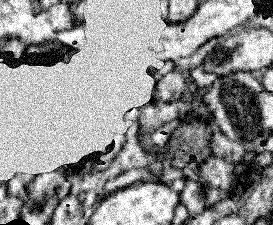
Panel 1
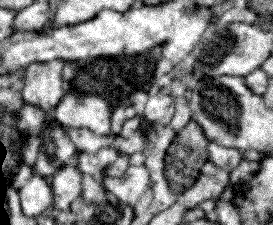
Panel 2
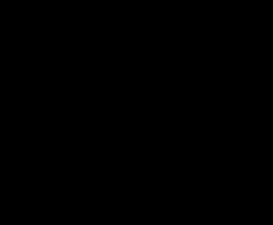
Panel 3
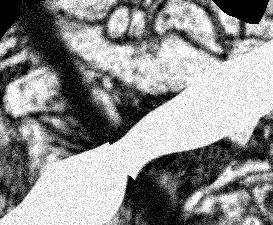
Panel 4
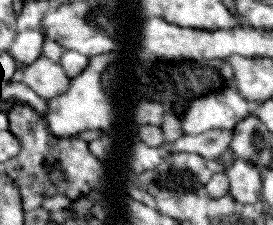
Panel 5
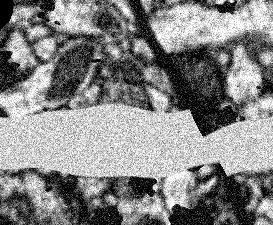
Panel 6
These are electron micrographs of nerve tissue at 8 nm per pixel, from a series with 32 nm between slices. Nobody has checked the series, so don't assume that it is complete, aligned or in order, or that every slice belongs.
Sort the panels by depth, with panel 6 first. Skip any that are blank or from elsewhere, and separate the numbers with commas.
6, 1, 4, 2, 5

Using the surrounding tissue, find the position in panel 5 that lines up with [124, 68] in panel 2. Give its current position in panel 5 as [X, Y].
[165, 75]

